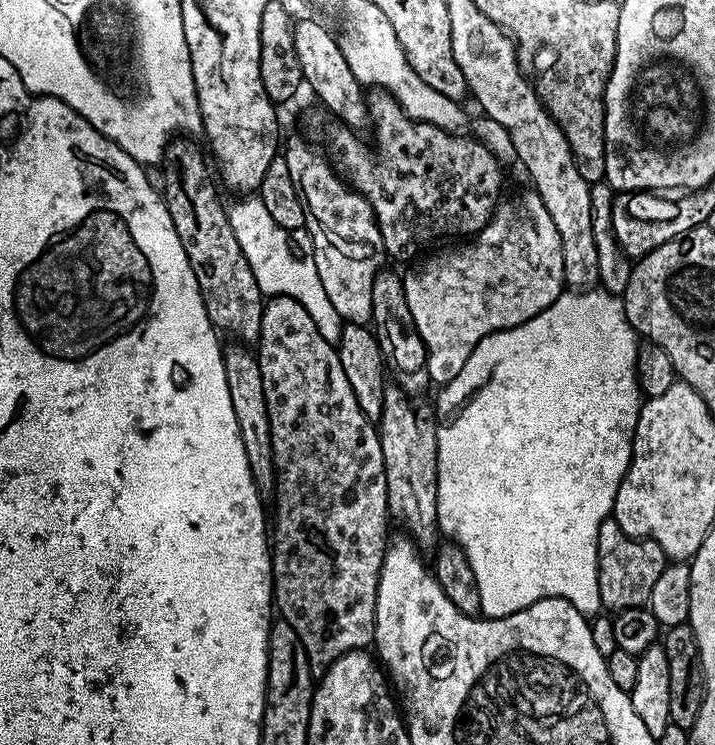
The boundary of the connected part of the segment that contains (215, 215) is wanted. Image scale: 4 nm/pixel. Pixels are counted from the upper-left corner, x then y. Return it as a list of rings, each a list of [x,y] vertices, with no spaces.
[[[180,138],[169,144],[162,161],[162,195],[170,210],[174,230],[178,230],[178,238],[182,238],[182,250],[186,250],[186,258],[190,258],[194,278],[198,278],[198,290],[212,325],[221,333],[229,332],[237,341],[259,341],[266,297],[258,282],[254,282],[254,270],[250,270],[250,262],[246,262],[238,238],[234,238],[228,208],[216,193],[217,181],[209,161],[206,156],[204,161],[198,145],[187,144],[184,140],[187,139]]]

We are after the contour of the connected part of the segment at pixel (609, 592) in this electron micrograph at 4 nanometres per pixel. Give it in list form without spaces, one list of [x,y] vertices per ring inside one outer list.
[[[604,520],[598,530],[598,594],[601,605],[605,609],[612,608],[613,613],[627,608],[645,607],[650,590],[654,590],[665,563],[666,557],[658,542],[628,536],[616,520]]]

